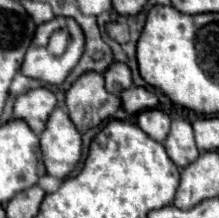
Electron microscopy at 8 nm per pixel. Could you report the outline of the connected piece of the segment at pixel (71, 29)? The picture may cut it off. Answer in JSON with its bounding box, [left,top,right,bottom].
[22,16,84,84]

